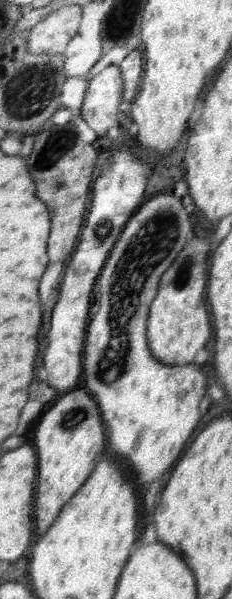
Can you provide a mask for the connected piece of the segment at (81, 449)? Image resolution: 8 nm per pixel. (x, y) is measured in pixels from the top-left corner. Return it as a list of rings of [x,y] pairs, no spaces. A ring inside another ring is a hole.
[[[75,390],[57,400],[57,404],[43,416],[35,432],[38,448],[37,525],[41,538],[53,526],[71,498],[89,478],[97,463],[105,456],[105,428],[100,410],[85,390]]]

